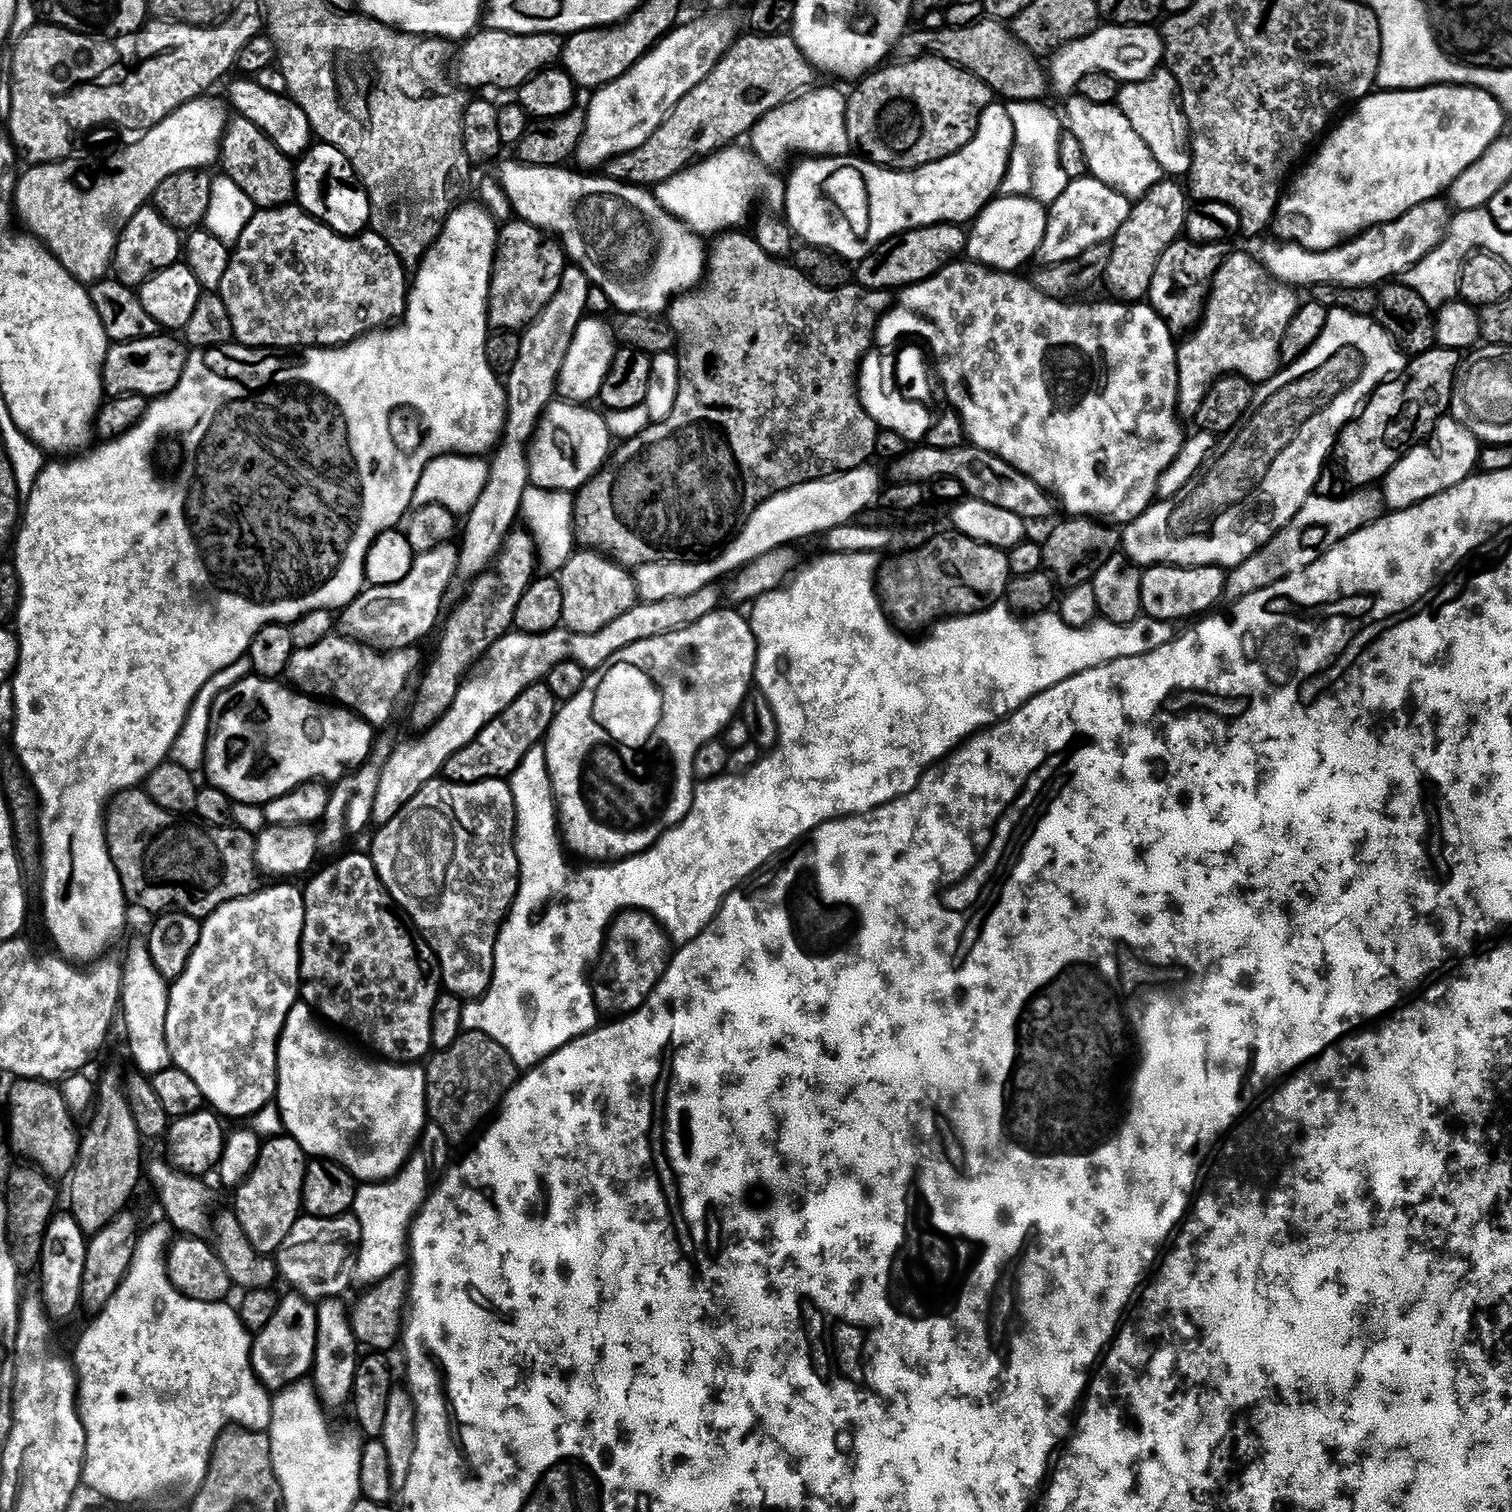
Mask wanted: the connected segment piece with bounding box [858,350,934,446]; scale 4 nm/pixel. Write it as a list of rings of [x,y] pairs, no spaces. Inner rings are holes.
[[[872,350],[860,362],[858,369],[858,395],[861,406],[869,412],[870,418],[874,420],[878,428],[885,432],[898,434],[909,445],[916,446],[925,439],[928,431],[934,423],[932,414],[927,403],[908,401],[899,392],[895,378],[896,357],[888,350]]]

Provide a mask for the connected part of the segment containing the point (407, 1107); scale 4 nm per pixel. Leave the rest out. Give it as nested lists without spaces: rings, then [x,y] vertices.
[[[297,1002],[290,1010],[286,1018],[286,1026],[280,1035],[280,1045],[278,1046],[278,1070],[276,1071],[276,1098],[275,1107],[280,1107],[280,1120],[284,1123],[283,1131],[287,1135],[296,1139],[299,1146],[304,1151],[304,1155],[309,1158],[319,1158],[322,1160],[333,1160],[346,1169],[351,1176],[356,1177],[360,1182],[385,1182],[390,1181],[405,1167],[409,1160],[417,1151],[421,1143],[424,1131],[429,1127],[430,1117],[428,1115],[428,1080],[423,1067],[409,1066],[406,1064],[394,1064],[391,1062],[376,1062],[371,1064],[368,1060],[363,1060],[356,1052],[351,1052],[340,1040],[335,1040],[329,1029],[323,1023],[316,1024],[317,1013],[309,1004]]]

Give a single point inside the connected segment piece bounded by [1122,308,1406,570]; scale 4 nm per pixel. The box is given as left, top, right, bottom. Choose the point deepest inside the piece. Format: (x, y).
(1255, 487)

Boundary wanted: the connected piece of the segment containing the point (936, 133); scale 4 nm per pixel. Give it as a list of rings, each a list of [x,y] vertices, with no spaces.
[[[927,55],[919,60],[896,62],[893,68],[888,67],[881,67],[863,77],[847,97],[848,112],[845,116],[849,142],[863,159],[881,168],[911,172],[913,168],[921,168],[951,156],[972,141],[981,114],[994,102],[990,85],[965,68],[936,56]]]

